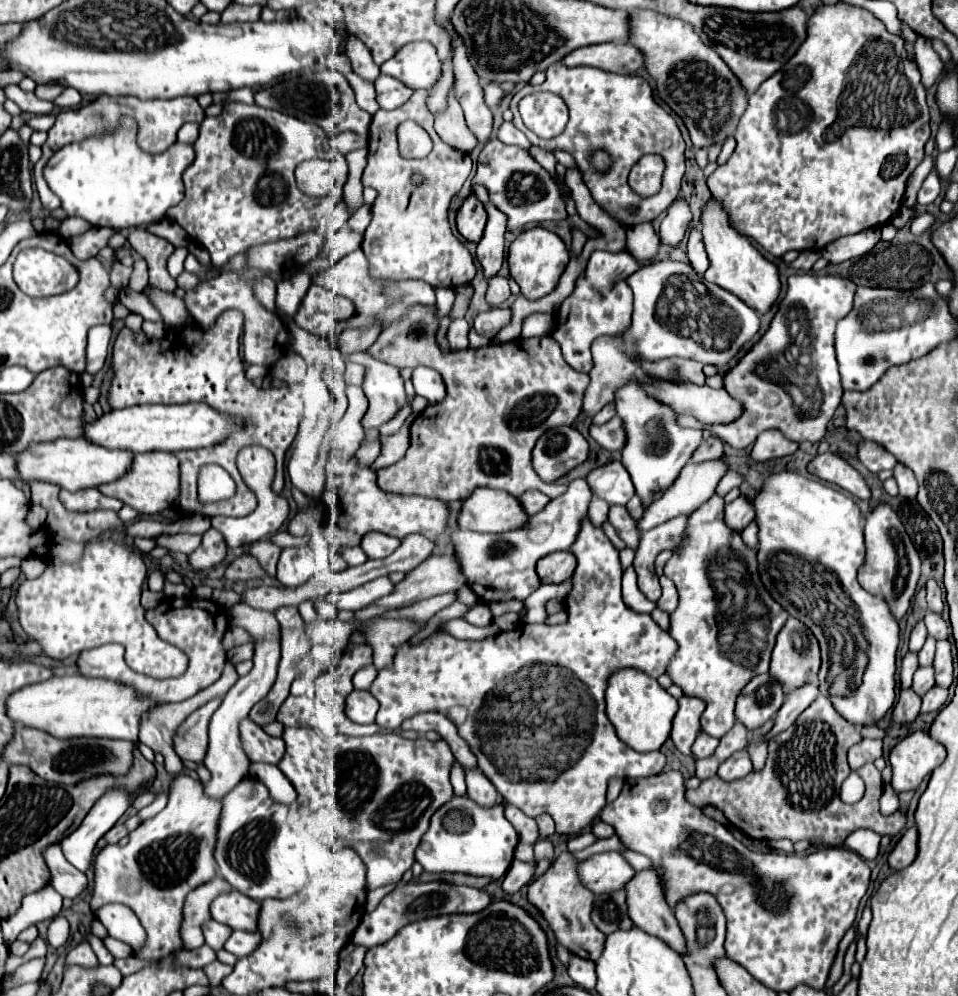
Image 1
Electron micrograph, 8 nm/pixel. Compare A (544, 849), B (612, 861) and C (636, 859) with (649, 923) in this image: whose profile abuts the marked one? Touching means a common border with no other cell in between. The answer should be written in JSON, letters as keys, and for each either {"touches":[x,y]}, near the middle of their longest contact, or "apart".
{"A":"apart","B":{"touches":[630,880]},"C":{"touches":[645,870]}}

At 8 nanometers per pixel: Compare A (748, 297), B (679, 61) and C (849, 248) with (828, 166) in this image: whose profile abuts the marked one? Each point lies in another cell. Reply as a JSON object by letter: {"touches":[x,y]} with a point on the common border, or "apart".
{"A":{"touches":[729,219]},"B":{"touches":[742,114]},"C":{"touches":[850,234]}}

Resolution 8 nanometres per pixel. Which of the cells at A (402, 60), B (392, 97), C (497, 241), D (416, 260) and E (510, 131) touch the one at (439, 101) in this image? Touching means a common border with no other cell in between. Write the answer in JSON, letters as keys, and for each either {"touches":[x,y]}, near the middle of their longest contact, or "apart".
{"A":{"touches":[441,76]},"B":"apart","C":"apart","D":{"touches":[428,104]},"E":"apart"}

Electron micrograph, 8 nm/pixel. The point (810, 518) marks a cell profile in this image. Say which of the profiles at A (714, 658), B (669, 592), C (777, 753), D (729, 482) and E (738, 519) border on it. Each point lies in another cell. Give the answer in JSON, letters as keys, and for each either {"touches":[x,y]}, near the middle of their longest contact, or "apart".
{"A":{"touches":[767,589]},"B":"apart","C":{"touches":[838,710]},"D":"apart","E":{"touches":[753,506]}}

